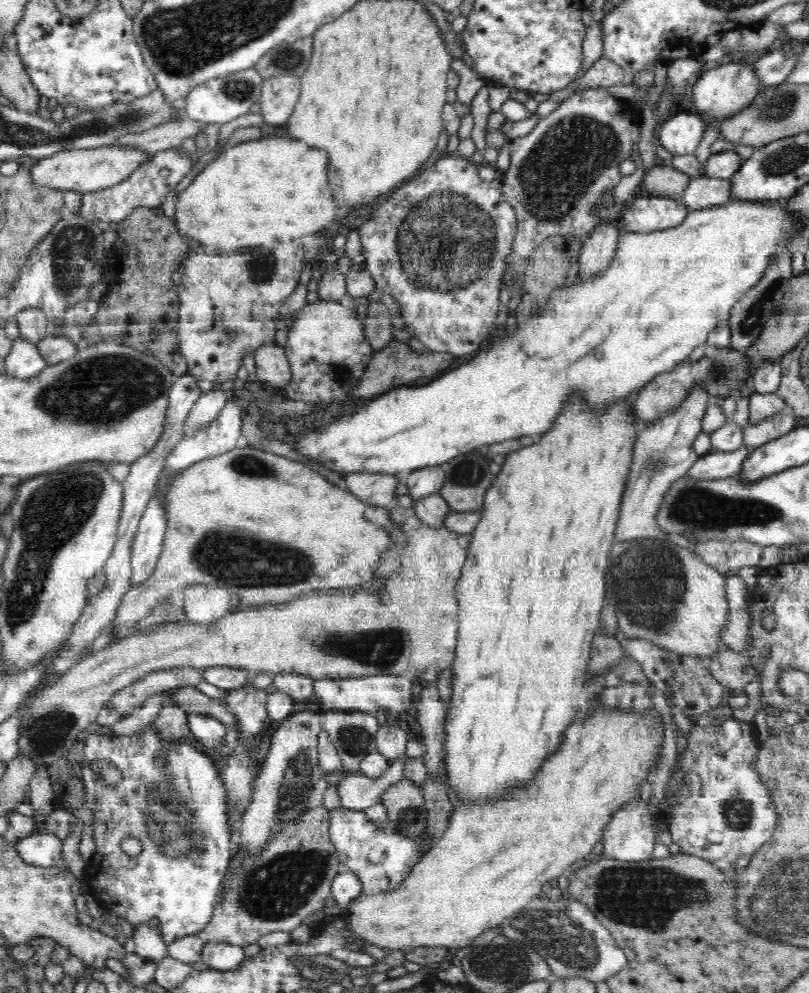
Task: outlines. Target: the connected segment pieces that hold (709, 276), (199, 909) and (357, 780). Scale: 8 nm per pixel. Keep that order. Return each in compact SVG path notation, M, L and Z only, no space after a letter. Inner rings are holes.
M732 199L720 206L690 211L682 224L676 227L657 229L656 232L635 232L630 229L620 231L617 236L615 253L609 260L607 267L602 269L602 272L598 272L596 276L584 280L586 284L582 284L582 286L576 284L576 286L570 286L566 290L560 290L558 296L554 296L550 302L547 302L546 299L546 308L542 312L538 312L536 318L528 320L526 324L520 324L514 334L506 334L506 336L494 340L486 350L478 352L478 356L472 362L462 364L460 368L440 376L438 380L434 380L434 382L430 382L426 386L410 388L410 386L398 385L396 388L390 389L388 394L380 394L380 398L366 404L364 408L354 412L352 416L344 416L344 418L336 420L334 424L330 424L324 430L304 434L302 438L298 438L298 452L302 452L306 458L318 460L322 466L326 466L330 470L344 472L344 474L404 474L419 470L419 468L440 466L440 464L454 459L455 456L463 455L468 450L474 450L474 448L485 444L504 442L505 440L520 438L520 436L547 434L551 430L551 426L554 424L554 420L561 411L565 400L572 393L580 395L590 405L590 409L607 409L608 405L622 402L626 398L633 398L655 376L672 371L680 364L688 361L692 350L696 346L706 344L708 335L718 326L720 320L729 318L734 303L738 302L743 294L746 294L750 288L754 288L760 282L760 278L764 276L764 270L766 270L767 266L770 266L770 260L774 258L778 248L787 246L784 243L787 237L785 232L790 225L784 219L784 209L780 204L784 205L784 199L766 202L741 202Z
M156 727L156 730L150 730L150 732L142 734L140 738L122 738L122 735L120 735L118 740L114 738L112 742L110 742L110 737L88 736L85 738L83 750L85 752L82 778L84 779L84 801L88 802L90 810L96 816L94 838L96 838L96 846L98 846L94 858L91 858L92 862L85 867L84 888L94 896L105 910L126 918L133 927L157 920L157 930L160 931L161 938L167 944L178 940L178 938L184 938L184 936L192 936L192 934L198 934L198 932L205 933L210 920L212 920L218 892L220 892L227 877L227 869L231 861L230 846L233 839L231 829L228 826L227 792L222 780L219 779L219 770L216 768L214 760L206 754L205 747L197 743L192 737L180 737L170 741L170 739L162 737L162 731L158 731L158 727ZM129 838L137 838L142 843L143 851L136 857L130 857L120 849L122 840Z
M406 756L394 759L378 778L368 778L360 772L348 772L346 778L337 785L342 806L350 809L365 810L372 806L389 786L404 779Z

